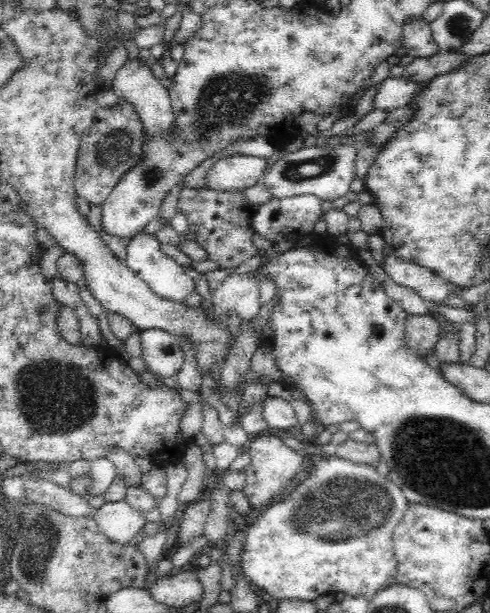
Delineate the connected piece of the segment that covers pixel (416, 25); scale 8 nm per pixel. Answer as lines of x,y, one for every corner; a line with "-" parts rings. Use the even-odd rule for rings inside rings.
422,17
407,20
402,29
402,45
407,49
407,55
415,58
428,58
441,49
434,41
430,24

